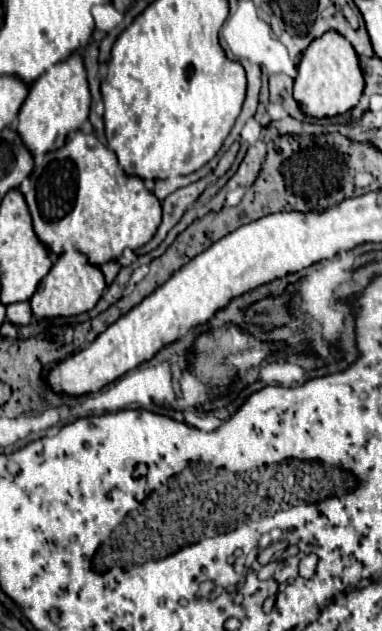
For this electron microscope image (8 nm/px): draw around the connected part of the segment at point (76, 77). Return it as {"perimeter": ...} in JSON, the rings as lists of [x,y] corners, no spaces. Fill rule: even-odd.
{"perimeter":[[[76,50],[30,84],[28,96],[18,112],[18,132],[32,154],[56,150],[56,146],[64,146],[64,138],[68,138],[72,130],[78,130],[88,120],[88,112],[90,88],[86,80],[86,66],[82,54]]]}

